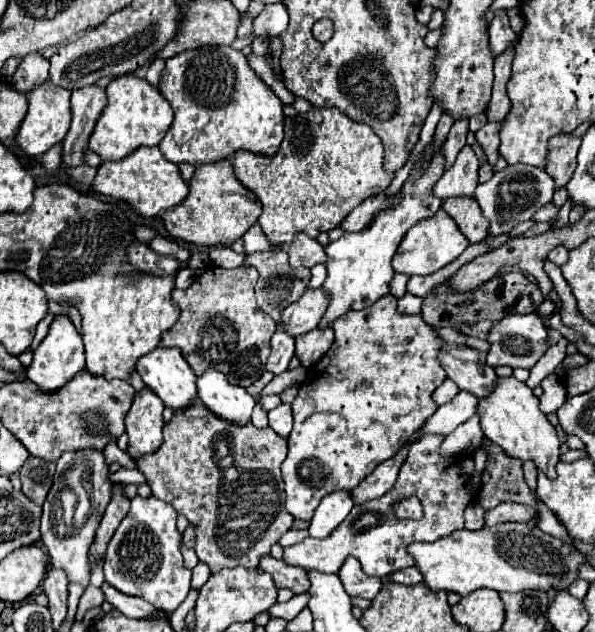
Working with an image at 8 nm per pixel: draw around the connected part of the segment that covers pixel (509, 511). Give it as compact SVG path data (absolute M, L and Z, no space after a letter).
M500 503L496 509L486 511L486 525L498 525L498 523L508 523L508 521L518 521L518 523L528 523L536 517L534 507L526 507L520 503Z

